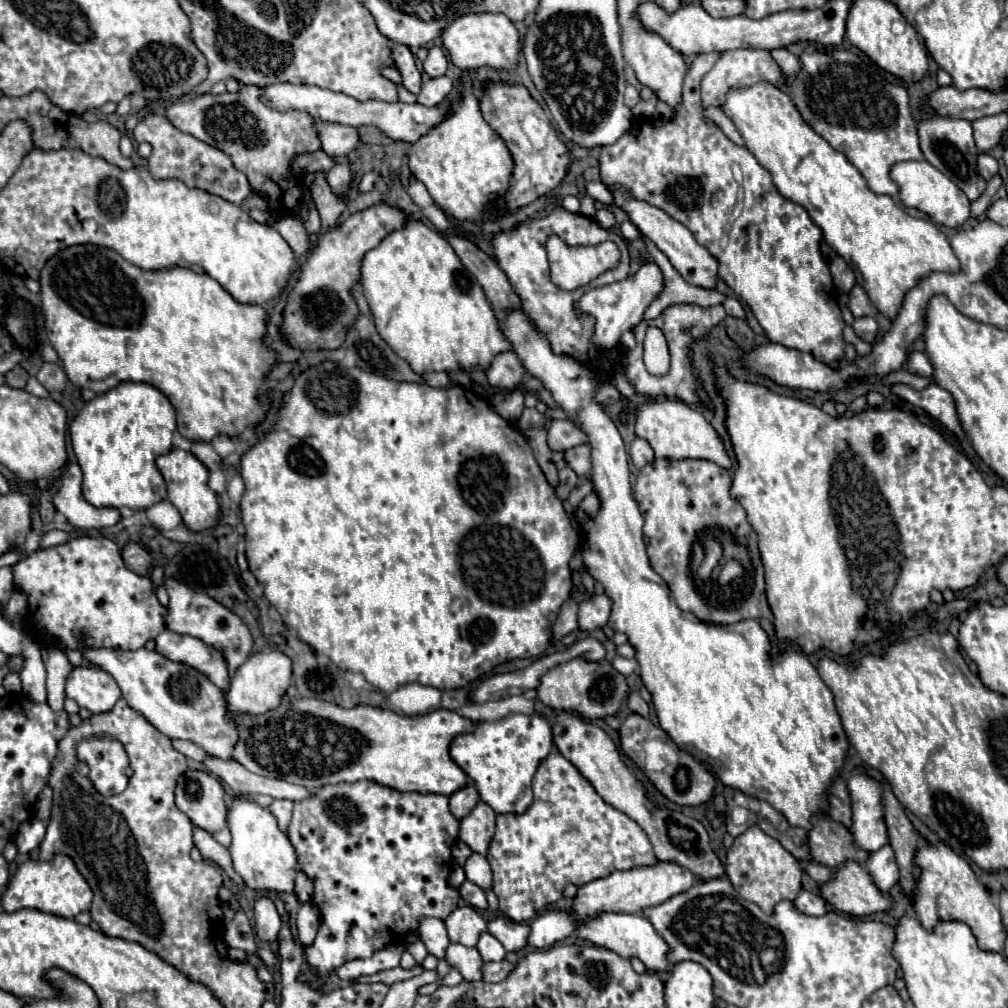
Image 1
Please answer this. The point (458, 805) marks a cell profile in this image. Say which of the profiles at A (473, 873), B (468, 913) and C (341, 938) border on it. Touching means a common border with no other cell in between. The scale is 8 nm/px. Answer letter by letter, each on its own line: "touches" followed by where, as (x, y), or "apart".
A: apart
B: apart
C: touches (451, 811)

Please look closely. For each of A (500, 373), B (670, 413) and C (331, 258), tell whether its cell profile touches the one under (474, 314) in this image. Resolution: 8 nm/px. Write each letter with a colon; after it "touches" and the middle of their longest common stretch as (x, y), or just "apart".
A: touches (495, 354)
B: apart
C: touches (377, 245)

